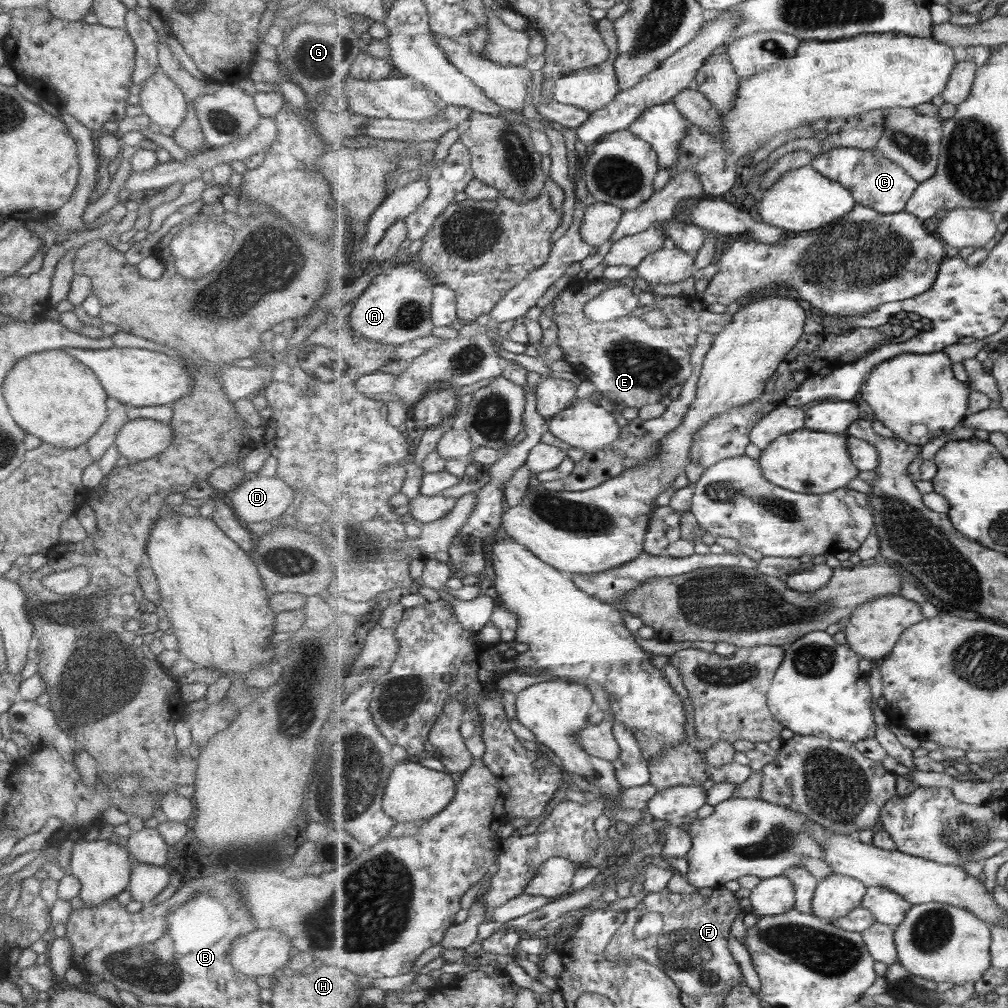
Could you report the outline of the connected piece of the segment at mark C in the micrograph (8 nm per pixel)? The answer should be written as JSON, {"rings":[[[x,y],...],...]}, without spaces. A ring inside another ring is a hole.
{"rings":[[[839,147],[814,157],[810,164],[827,178],[839,182],[847,187],[853,194],[854,199],[862,205],[870,206],[882,214],[896,214],[904,212],[910,198],[914,196],[916,189],[920,185],[898,162],[893,162],[890,158],[881,152],[877,147],[874,149],[863,150],[860,148]]]}

